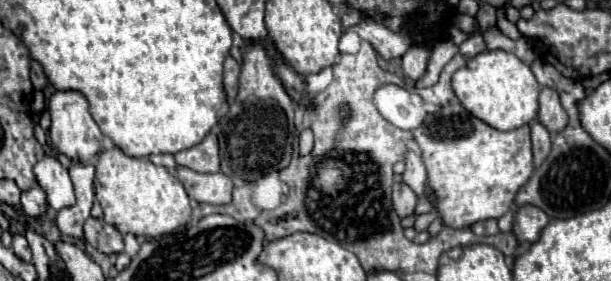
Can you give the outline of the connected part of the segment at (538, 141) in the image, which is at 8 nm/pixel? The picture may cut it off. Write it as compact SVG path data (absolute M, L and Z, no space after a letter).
M540 122L532 124L532 152L534 152L536 168L548 158L548 152L550 152L550 134Z

